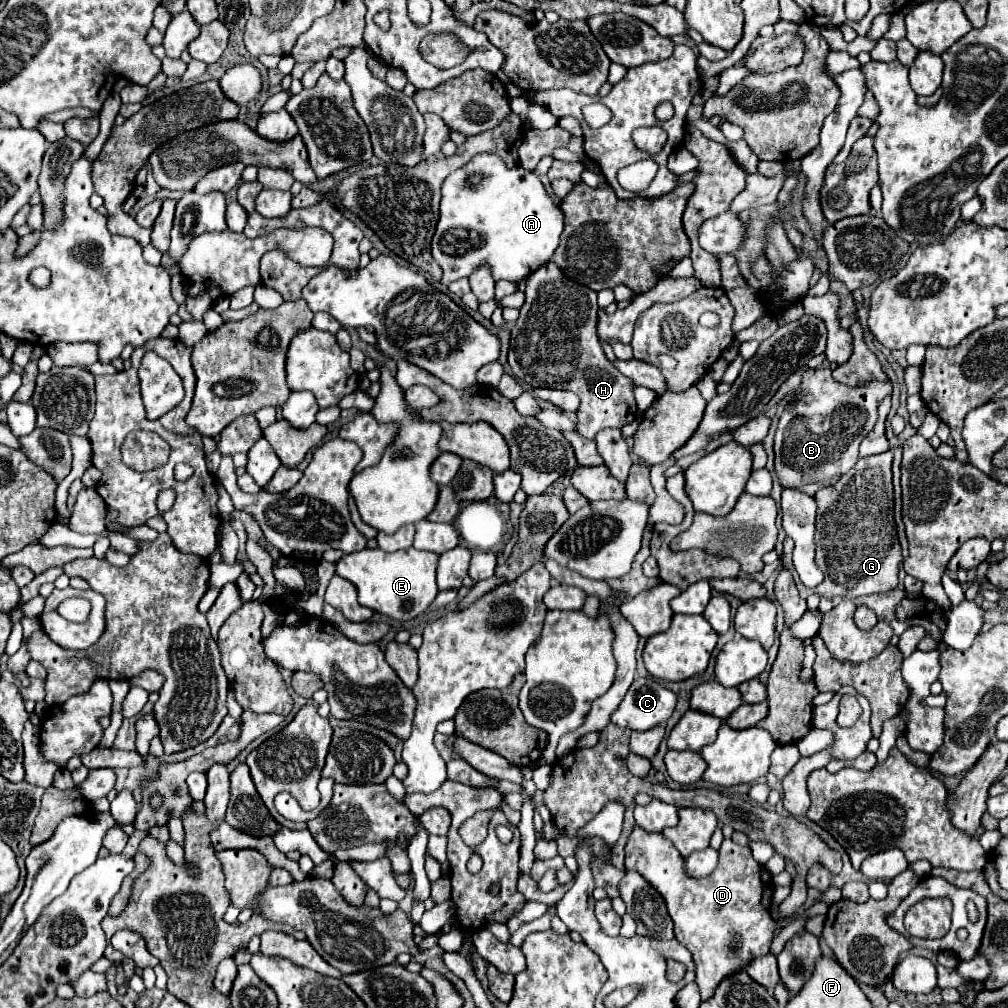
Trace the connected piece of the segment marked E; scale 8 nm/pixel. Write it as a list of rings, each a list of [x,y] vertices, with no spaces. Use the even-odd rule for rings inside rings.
[[[380,548],[374,550],[360,550],[346,554],[338,560],[336,564],[336,574],[350,580],[356,590],[358,590],[358,600],[362,602],[362,606],[372,608],[374,612],[380,612],[384,616],[390,616],[392,620],[414,620],[418,614],[422,614],[436,598],[438,588],[436,588],[436,562],[438,556],[434,552],[424,552],[424,550],[416,550],[416,548],[408,548],[408,550],[398,550],[398,552],[384,552]]]

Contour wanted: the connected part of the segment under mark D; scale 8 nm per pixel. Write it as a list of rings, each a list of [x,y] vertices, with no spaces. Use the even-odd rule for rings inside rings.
[[[636,826],[626,844],[624,866],[626,870],[638,872],[662,894],[674,922],[674,936],[694,958],[696,984],[702,1000],[712,996],[720,978],[744,968],[750,958],[770,952],[776,930],[776,922],[770,916],[772,876],[752,858],[750,846],[738,846],[726,838],[720,846],[718,868],[704,878],[690,878],[684,868],[684,858],[672,842],[662,834]]]

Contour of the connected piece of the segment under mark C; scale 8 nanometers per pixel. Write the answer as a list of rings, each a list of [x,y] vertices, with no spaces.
[[[636,676],[610,722],[630,730],[650,730],[666,722],[676,706],[676,694],[652,678]]]

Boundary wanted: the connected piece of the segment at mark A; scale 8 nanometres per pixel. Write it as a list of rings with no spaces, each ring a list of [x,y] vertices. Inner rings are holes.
[[[480,154],[472,158],[466,168],[458,168],[452,172],[442,184],[442,202],[440,202],[440,220],[436,224],[436,232],[432,238],[432,256],[438,266],[444,270],[442,284],[450,284],[452,280],[470,276],[476,266],[482,262],[490,262],[494,280],[510,280],[520,282],[540,266],[548,262],[558,246],[558,238],[564,230],[564,220],[560,208],[550,200],[542,182],[534,172],[524,170],[522,166],[508,168],[498,156]],[[478,174],[480,182],[470,184],[470,176]]]

